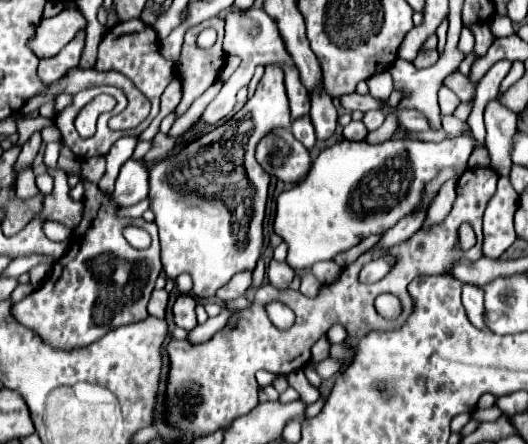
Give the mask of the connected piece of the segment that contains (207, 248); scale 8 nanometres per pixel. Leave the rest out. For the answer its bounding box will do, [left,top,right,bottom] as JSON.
[149,65,291,297]

